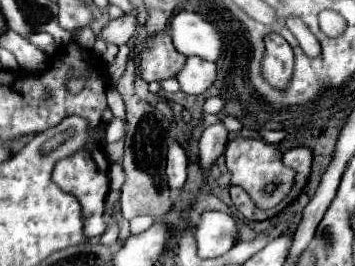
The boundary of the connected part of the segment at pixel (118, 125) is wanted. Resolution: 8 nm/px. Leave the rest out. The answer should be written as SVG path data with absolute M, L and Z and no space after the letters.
M114 117L108 123L106 131L104 131L104 141L106 143L116 143L120 137L124 137L124 133L126 133L124 121Z

